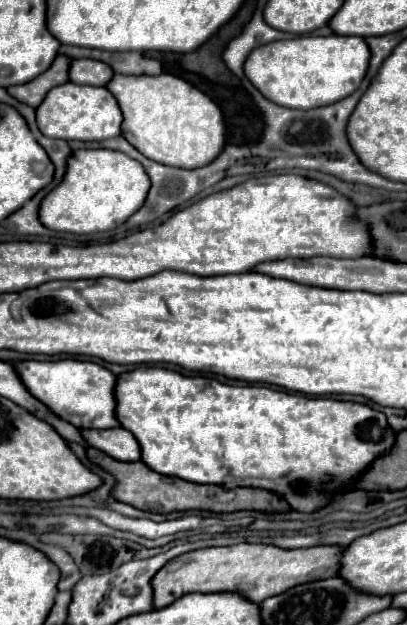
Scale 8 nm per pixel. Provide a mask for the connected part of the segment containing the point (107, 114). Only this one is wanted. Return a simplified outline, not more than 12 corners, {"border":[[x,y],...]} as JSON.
{"border":[[54,87],[36,109],[46,137],[104,141],[122,133],[106,87]]}

